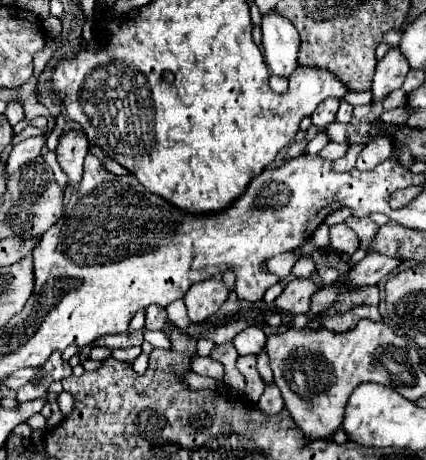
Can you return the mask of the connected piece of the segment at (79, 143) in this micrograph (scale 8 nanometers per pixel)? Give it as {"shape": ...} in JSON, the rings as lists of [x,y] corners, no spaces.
{"shape":[[[70,130],[60,136],[56,154],[62,170],[66,172],[70,184],[74,184],[78,178],[82,178],[82,164],[88,154],[90,142],[88,136],[82,130]]]}

